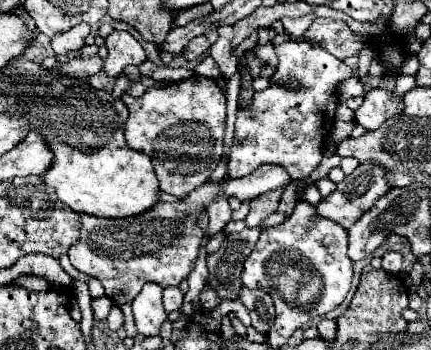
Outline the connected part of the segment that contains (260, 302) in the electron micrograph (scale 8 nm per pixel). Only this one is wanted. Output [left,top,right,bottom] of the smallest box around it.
[238,287,274,331]

